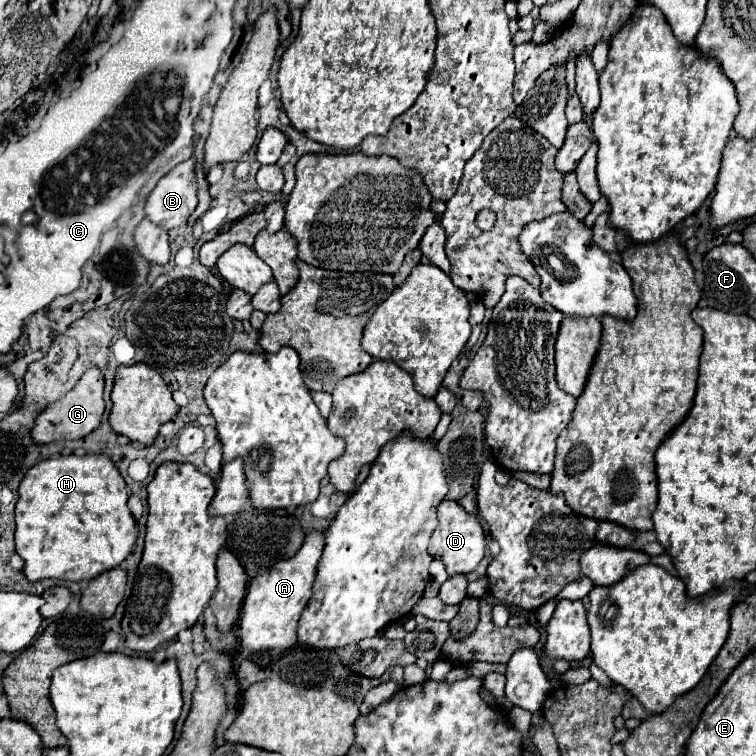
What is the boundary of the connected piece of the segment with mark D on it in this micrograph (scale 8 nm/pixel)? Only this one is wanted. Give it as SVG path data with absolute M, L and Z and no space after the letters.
M444 500L438 506L438 528L432 534L428 552L434 558L440 558L446 564L446 572L450 576L468 574L484 558L484 552L486 552L486 534L484 534L484 528L478 522L478 518L474 514L468 514L458 502Z

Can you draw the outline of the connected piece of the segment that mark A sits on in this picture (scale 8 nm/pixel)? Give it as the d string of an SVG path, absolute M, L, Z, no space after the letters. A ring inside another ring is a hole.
M326 530L320 532L310 532L306 534L306 540L298 554L288 560L280 560L274 566L270 566L264 574L258 574L250 584L248 584L248 594L242 606L242 618L240 618L240 644L242 648L248 650L272 650L272 648L292 648L296 644L296 626L300 620L300 614L304 606L308 604L312 596L312 586L316 578L316 564L320 562L320 554L324 552L324 534Z

